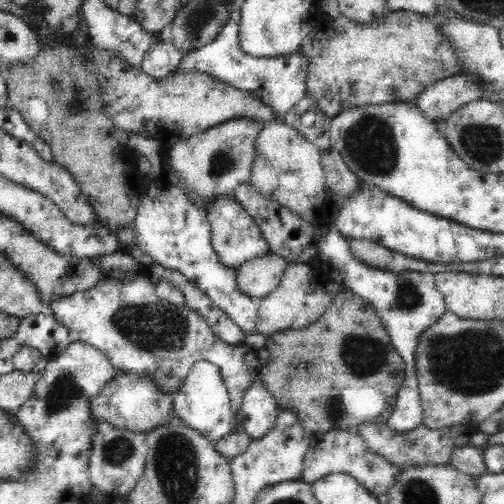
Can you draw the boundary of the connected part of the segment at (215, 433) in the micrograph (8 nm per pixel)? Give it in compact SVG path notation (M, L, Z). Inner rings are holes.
M207 360L195 362L182 386L173 394L173 398L174 416L178 417L182 424L200 431L212 444L239 429L221 370L213 362Z

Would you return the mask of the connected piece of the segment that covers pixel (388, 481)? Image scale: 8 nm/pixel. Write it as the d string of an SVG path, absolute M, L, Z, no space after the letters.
M332 429L328 432L313 433L303 460L302 480L312 485L328 474L346 473L362 485L375 497L386 494L396 482L400 467L388 462L379 454L373 453L367 447L365 440L354 430Z

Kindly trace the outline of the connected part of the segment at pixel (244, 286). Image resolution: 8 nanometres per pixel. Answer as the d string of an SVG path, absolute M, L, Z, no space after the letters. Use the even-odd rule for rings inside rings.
M276 253L259 256L249 261L244 262L236 271L238 289L257 301L278 286L289 263Z

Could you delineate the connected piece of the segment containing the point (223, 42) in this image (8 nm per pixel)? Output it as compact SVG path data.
M232 14L232 18L222 24L222 30L218 32L216 40L190 54L183 55L178 68L182 71L200 71L234 88L250 92L282 117L307 94L305 83L307 60L301 55L301 51L279 57L251 57L242 51L238 43L238 22L240 20L234 18Z

